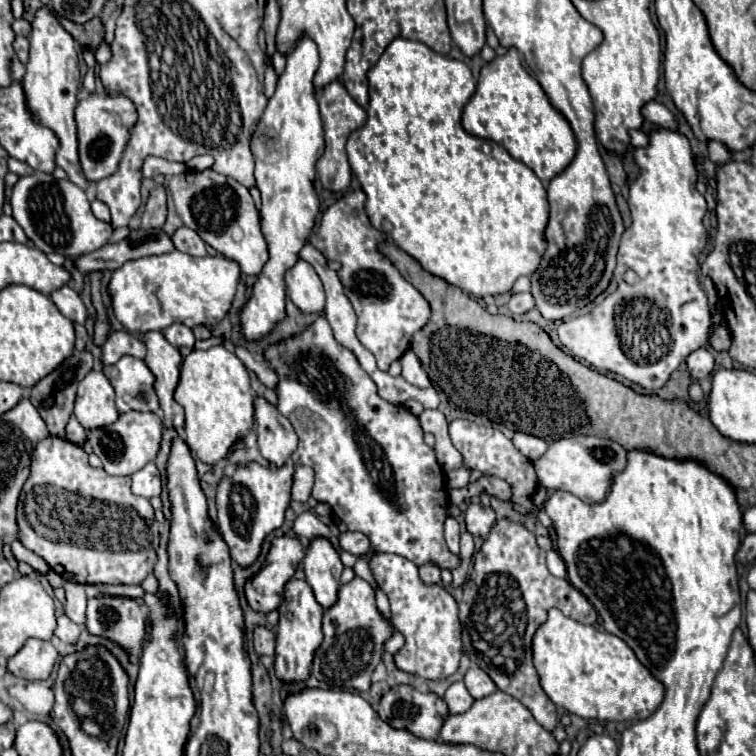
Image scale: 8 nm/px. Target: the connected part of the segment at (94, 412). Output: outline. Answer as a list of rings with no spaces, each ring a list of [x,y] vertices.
[[[89,371],[79,383],[73,415],[85,429],[99,429],[115,423],[115,391],[101,371]]]

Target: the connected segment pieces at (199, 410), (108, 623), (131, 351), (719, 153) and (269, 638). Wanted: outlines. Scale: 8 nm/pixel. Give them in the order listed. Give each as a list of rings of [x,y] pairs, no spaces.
[[[223,345],[205,351],[193,349],[183,359],[175,401],[185,409],[187,443],[203,463],[223,461],[229,455],[229,447],[253,429],[253,393],[245,365]]]
[[[101,595],[101,597],[91,597],[87,599],[87,631],[97,637],[105,637],[113,641],[115,645],[123,647],[129,655],[131,663],[139,661],[141,649],[143,649],[143,637],[145,637],[145,619],[147,611],[129,597],[111,597],[111,595]]]
[[[113,331],[109,333],[105,345],[103,345],[103,353],[101,353],[101,361],[103,365],[113,365],[117,363],[123,355],[133,355],[137,359],[145,357],[145,345],[139,337],[127,333],[127,331]]]
[[[709,141],[707,147],[709,147],[709,159],[713,163],[727,163],[733,157],[729,147],[725,143],[721,143],[721,141]]]
[[[257,627],[253,635],[253,645],[259,655],[273,655],[275,653],[275,633],[265,627]]]

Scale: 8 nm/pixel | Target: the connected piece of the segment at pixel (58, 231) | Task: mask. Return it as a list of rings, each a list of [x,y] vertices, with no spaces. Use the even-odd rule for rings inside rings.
[[[39,171],[27,177],[19,177],[17,185],[13,187],[11,207],[13,219],[23,227],[33,245],[45,255],[59,253],[63,257],[79,257],[103,247],[113,235],[113,227],[99,221],[91,213],[85,191],[69,179],[55,179],[53,175]]]

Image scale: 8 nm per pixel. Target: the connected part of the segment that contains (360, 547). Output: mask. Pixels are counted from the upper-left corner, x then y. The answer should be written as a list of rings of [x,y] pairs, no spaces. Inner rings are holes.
[[[347,531],[347,533],[339,535],[339,543],[341,543],[341,547],[343,547],[345,551],[349,551],[349,553],[353,553],[353,555],[357,555],[357,557],[361,557],[361,555],[365,555],[365,553],[371,551],[369,539],[367,539],[363,533],[357,533],[357,531],[355,531],[355,533]]]

